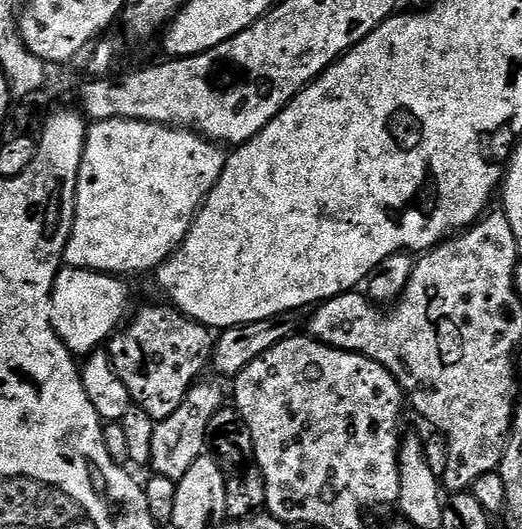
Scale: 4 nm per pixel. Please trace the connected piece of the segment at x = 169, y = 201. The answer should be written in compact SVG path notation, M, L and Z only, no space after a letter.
M136 119L92 122L87 128L81 173L77 177L75 220L63 254L64 264L71 269L102 271L116 277L128 277L134 271L154 272L185 241L196 213L217 185L226 164L227 155L220 144L190 129Z

